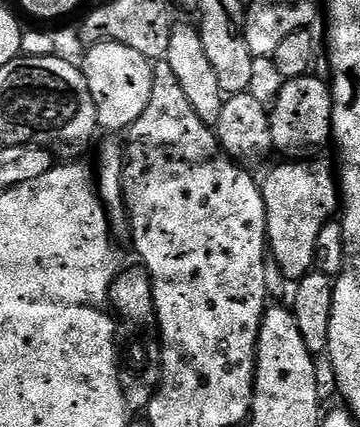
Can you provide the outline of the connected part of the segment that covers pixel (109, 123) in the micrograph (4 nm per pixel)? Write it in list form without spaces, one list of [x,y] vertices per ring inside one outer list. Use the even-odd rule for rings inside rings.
[[[113,41],[88,45],[85,51],[87,51],[87,55],[84,56],[83,62],[81,61],[81,69],[89,84],[89,92],[93,92],[93,104],[97,108],[99,130],[103,132],[130,130],[131,125],[141,116],[141,112],[145,112],[145,107],[149,104],[149,95],[153,92],[153,62],[137,52],[136,49]]]

